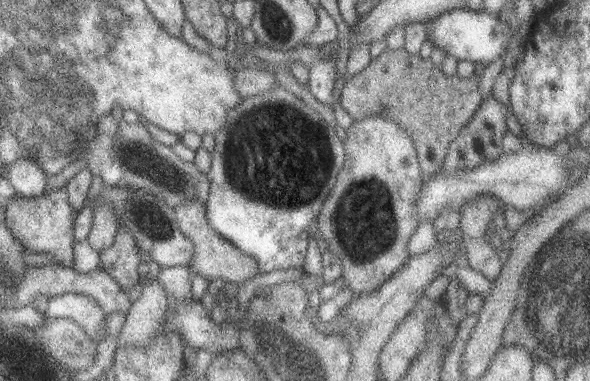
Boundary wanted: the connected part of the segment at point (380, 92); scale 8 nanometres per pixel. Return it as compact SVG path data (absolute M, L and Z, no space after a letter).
M403 48L383 50L367 67L342 80L336 99L353 121L378 115L399 126L412 140L424 175L434 174L440 168L449 143L471 121L482 103L474 76L446 76L429 60L422 60L418 54L409 54Z

